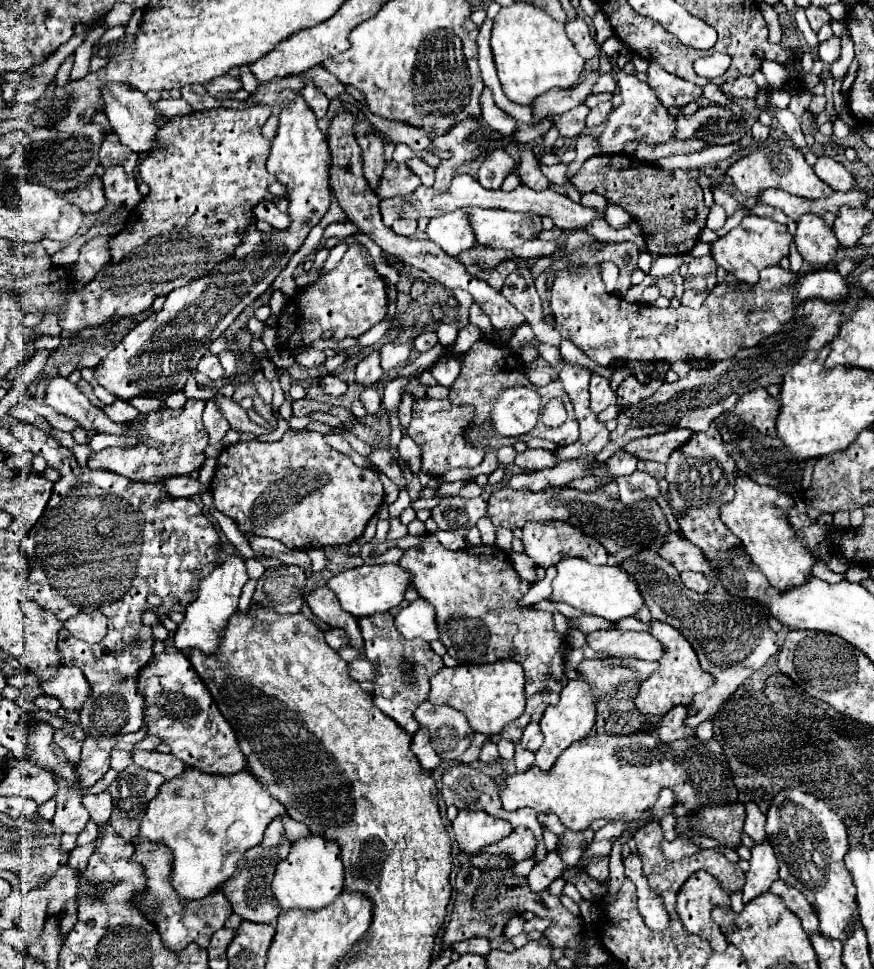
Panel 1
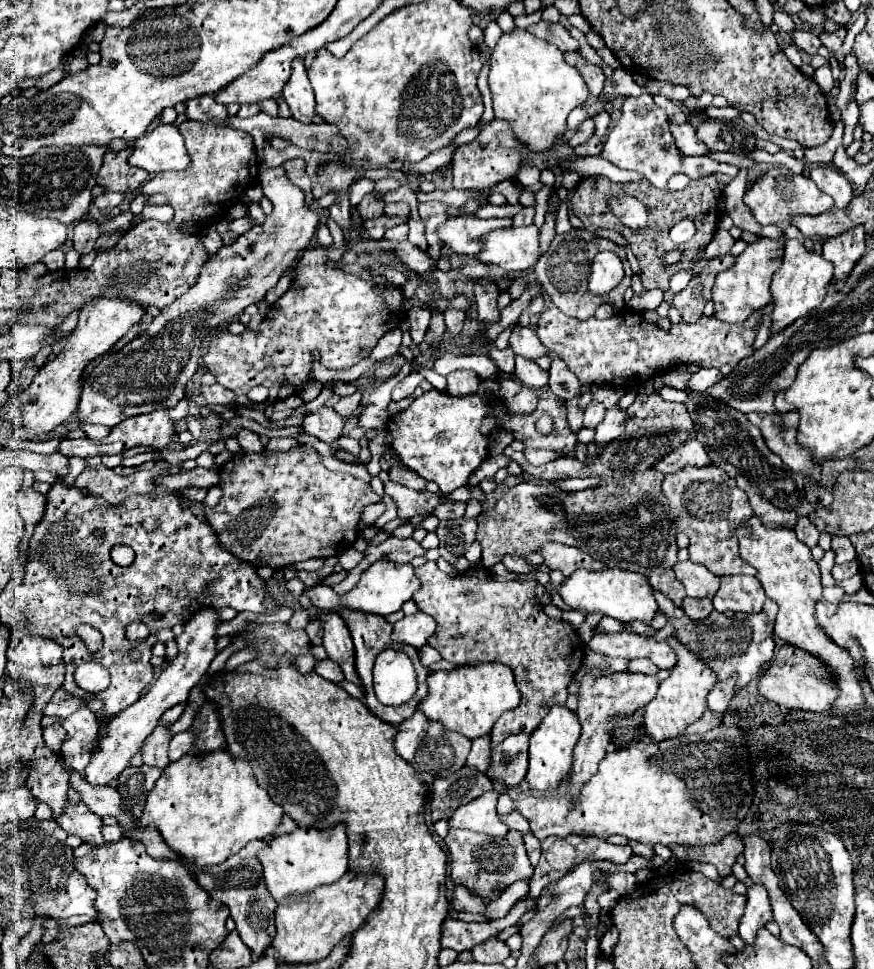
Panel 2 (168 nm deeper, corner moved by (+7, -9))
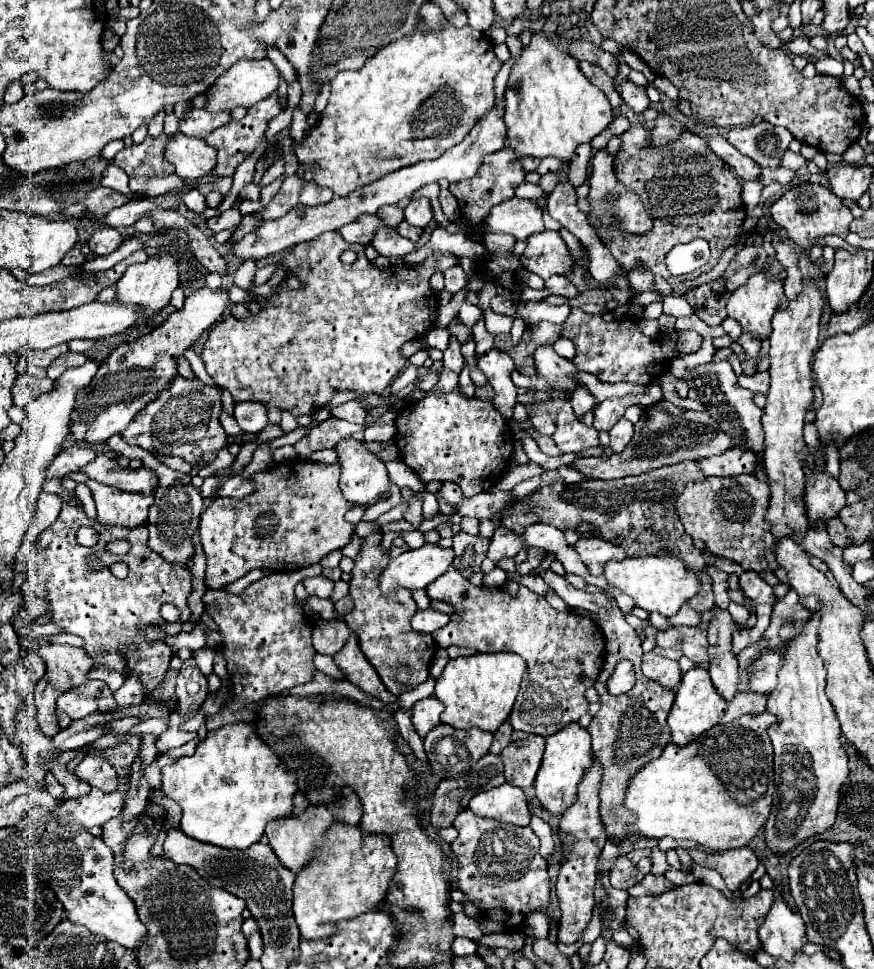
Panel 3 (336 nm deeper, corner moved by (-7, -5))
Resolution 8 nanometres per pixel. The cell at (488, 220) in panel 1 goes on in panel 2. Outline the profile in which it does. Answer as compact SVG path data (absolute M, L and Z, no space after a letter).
M509 226L491 230L481 238L481 262L493 262L507 272L521 272L533 268L539 260L539 228L537 226Z

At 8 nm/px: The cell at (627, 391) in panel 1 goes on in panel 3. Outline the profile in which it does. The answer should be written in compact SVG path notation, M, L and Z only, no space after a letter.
M621 418L611 430L609 430L609 436L611 436L611 448L613 452L621 452L629 440L633 438L633 424L627 420L627 418Z

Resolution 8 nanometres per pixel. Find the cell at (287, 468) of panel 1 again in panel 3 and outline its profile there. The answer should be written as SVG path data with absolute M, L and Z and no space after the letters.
M293 460L287 464L277 464L267 472L257 472L253 474L253 480L257 488L247 498L215 498L211 506L201 514L199 534L203 552L207 556L207 586L215 590L239 580L255 568L287 572L317 564L329 552L343 548L355 532L355 526L345 520L345 512L353 506L343 498L339 490L339 464Z

